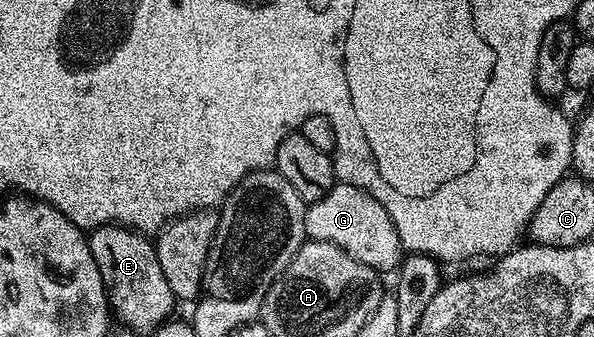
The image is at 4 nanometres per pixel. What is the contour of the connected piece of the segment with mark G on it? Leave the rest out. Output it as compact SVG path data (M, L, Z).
M334 183L332 190L323 194L323 198L312 201L305 209L305 235L311 240L331 242L339 246L351 258L371 266L378 274L392 273L403 259L403 246L391 214L371 194L363 188L350 184Z

